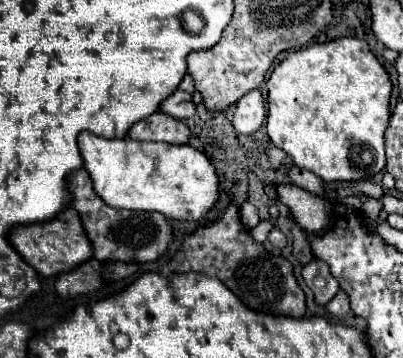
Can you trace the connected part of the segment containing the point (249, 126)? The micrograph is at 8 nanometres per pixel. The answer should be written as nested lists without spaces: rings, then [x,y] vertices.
[[[260,90],[248,92],[238,104],[236,104],[236,112],[234,112],[234,128],[240,134],[254,134],[262,122],[266,118],[266,102]]]

